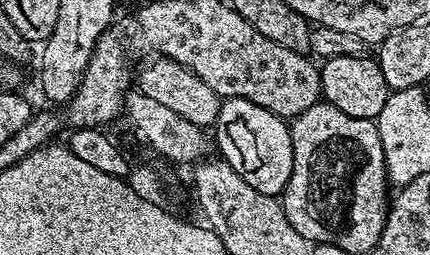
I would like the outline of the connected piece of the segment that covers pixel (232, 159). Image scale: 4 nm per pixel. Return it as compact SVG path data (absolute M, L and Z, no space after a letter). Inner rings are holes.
M230 97L221 104L214 132L214 145L220 148L219 156L234 172L242 175L242 179L250 183L254 191L262 191L262 195L274 198L283 194L290 171L294 169L292 130L285 118L266 111L266 107L258 107L258 103Z

